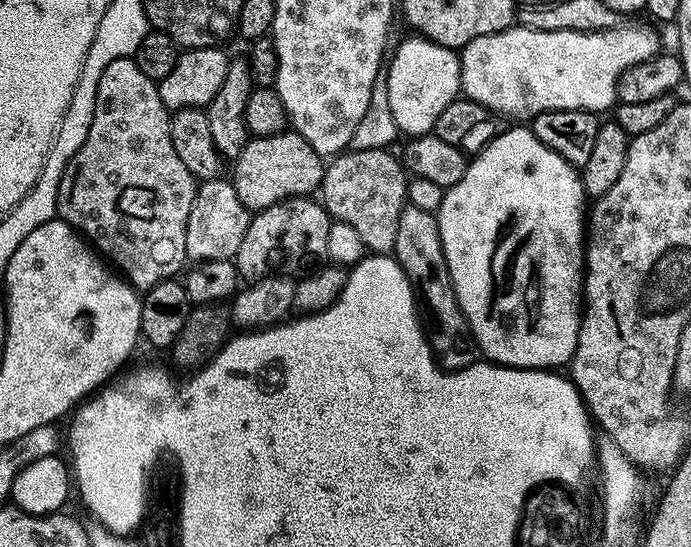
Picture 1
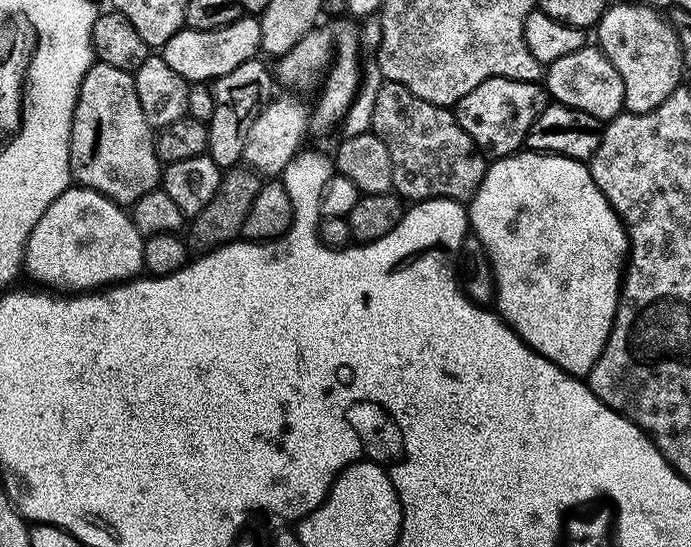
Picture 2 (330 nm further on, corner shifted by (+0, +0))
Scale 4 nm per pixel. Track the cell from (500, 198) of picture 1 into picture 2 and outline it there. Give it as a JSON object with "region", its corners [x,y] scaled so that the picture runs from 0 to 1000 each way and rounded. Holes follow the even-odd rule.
{"region":[[[754,274],[745,285],[725,285],[705,302],[700,331],[692,340],[687,358],[680,367],[680,417],[698,442],[712,486],[712,503],[718,506],[718,547],[715,563],[761,627],[779,647],[784,647],[796,662],[802,662],[819,684],[835,691],[848,691],[854,676],[865,662],[871,640],[886,609],[889,581],[897,550],[897,523],[903,516],[903,494],[909,481],[912,448],[909,424],[894,399],[894,391],[883,377],[877,355],[865,347],[857,324],[857,309],[849,298],[826,293],[818,285],[800,285],[784,278]]]}

